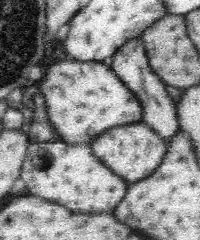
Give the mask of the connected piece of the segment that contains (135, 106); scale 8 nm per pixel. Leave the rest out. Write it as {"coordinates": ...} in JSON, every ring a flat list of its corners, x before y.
{"coordinates":[[72,58,47,65,45,82,39,85,40,92,46,98,50,121,60,136,59,140,69,144,85,144,92,142,94,138,118,126,142,122,143,106,137,96,121,82,121,78,110,67,107,61,83,62]]}

